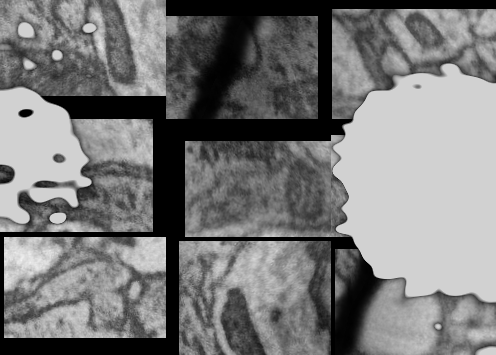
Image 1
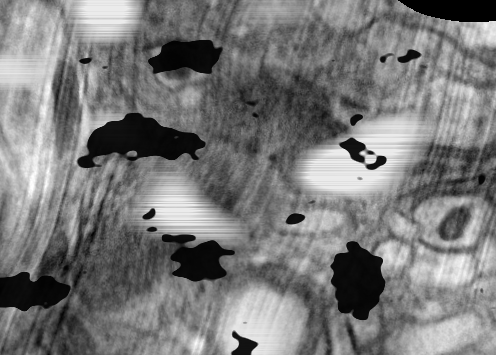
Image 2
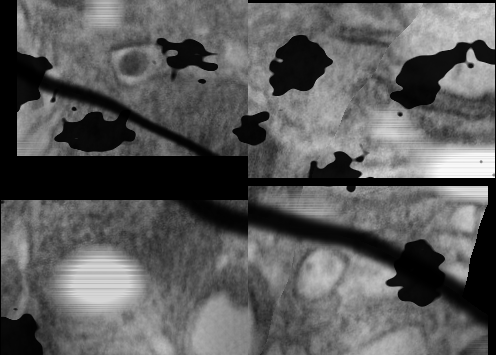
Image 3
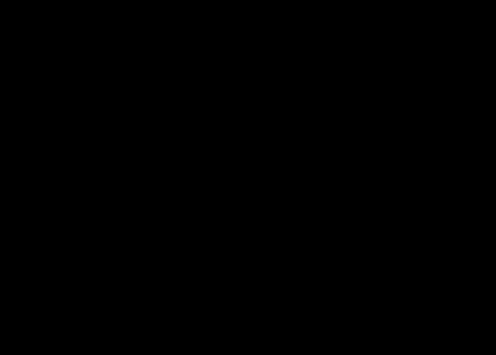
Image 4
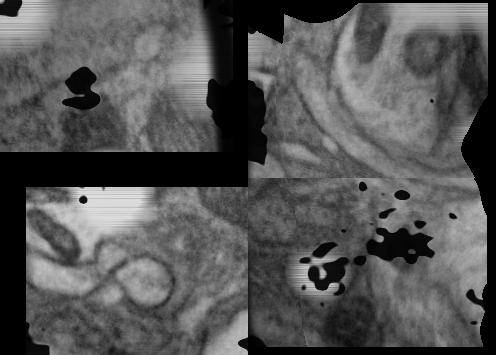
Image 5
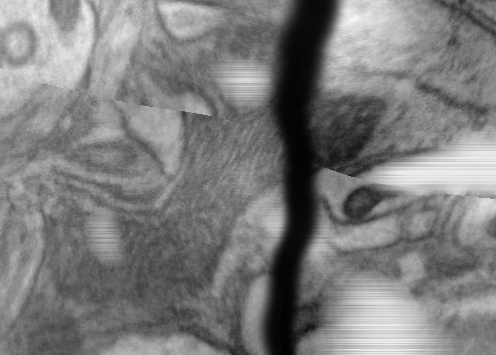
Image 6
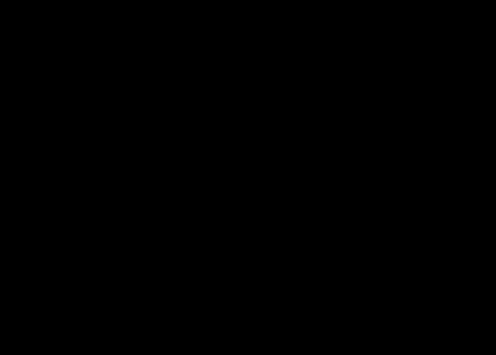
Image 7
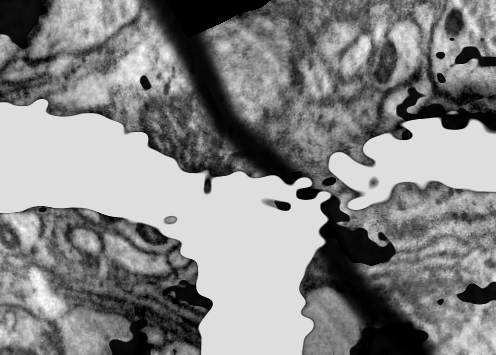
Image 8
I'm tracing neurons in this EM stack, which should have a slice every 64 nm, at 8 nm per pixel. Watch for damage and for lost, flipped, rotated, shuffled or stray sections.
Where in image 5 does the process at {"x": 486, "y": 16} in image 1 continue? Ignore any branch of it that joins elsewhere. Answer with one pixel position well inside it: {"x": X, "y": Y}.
{"x": 111, "y": 254}

